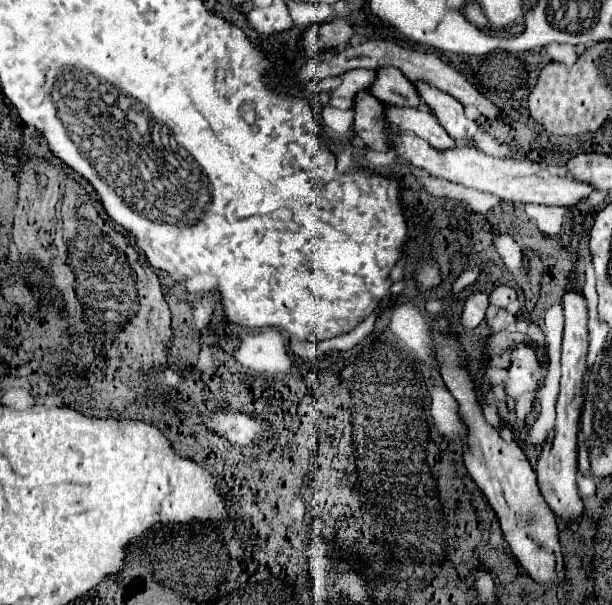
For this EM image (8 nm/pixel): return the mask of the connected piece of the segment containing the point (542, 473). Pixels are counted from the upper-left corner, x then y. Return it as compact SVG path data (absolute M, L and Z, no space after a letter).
M565 293L563 297L565 311L565 335L563 335L563 351L561 351L561 391L557 399L557 419L555 427L549 431L547 441L543 445L543 453L537 463L537 485L541 495L545 497L551 511L567 521L581 517L583 503L577 493L577 433L583 405L583 377L587 371L587 347L589 347L589 331L587 331L587 301L581 293Z

